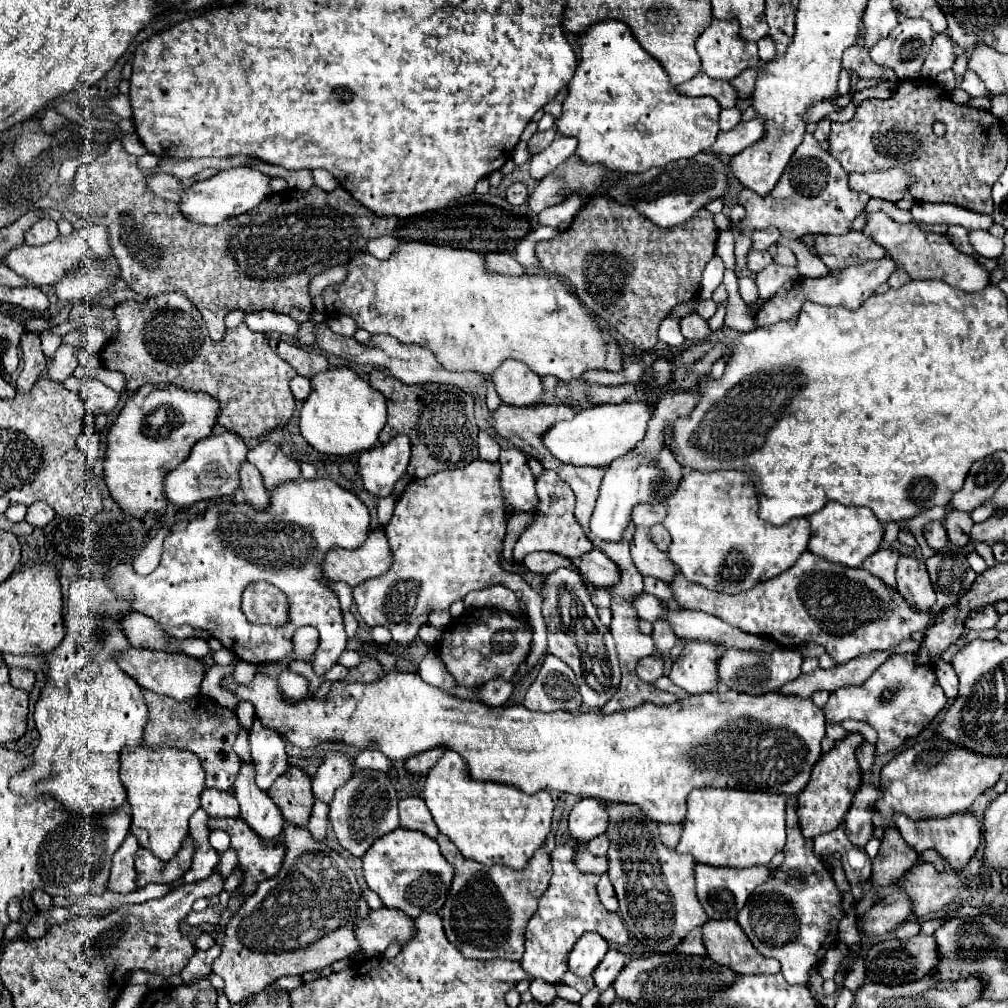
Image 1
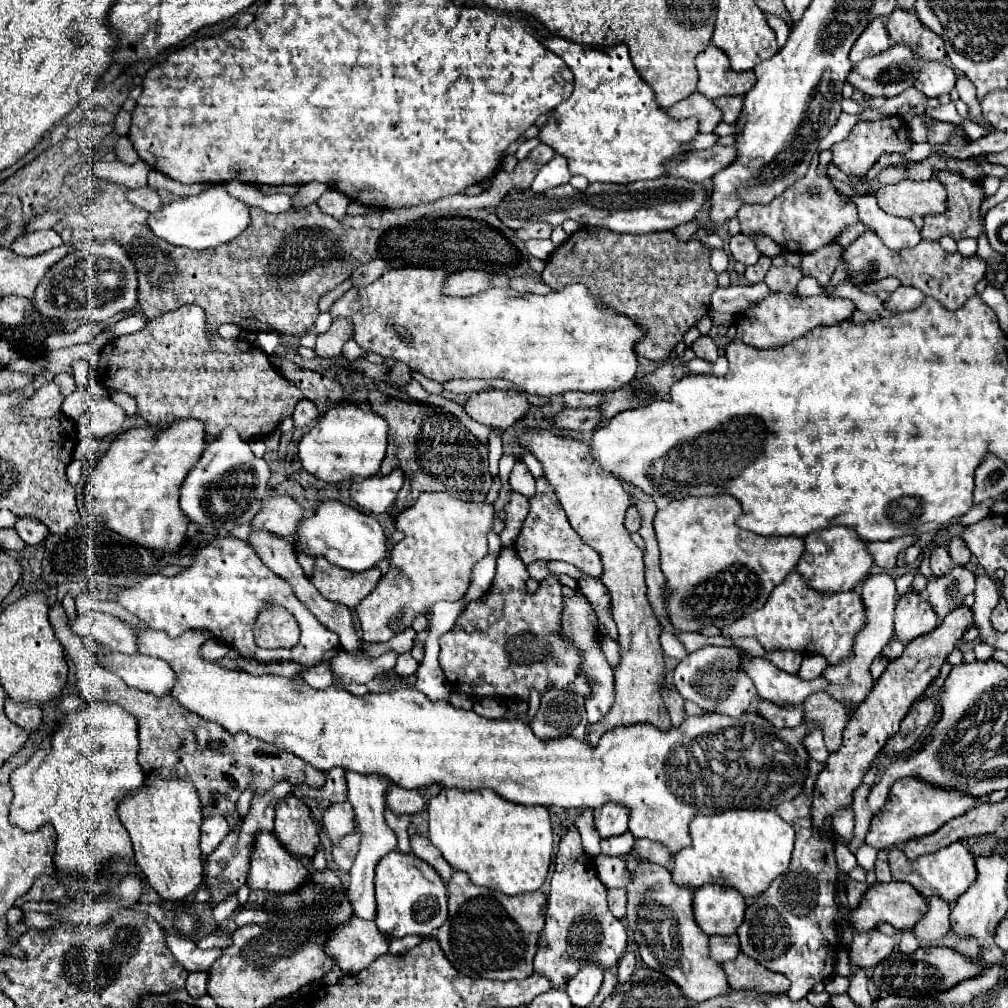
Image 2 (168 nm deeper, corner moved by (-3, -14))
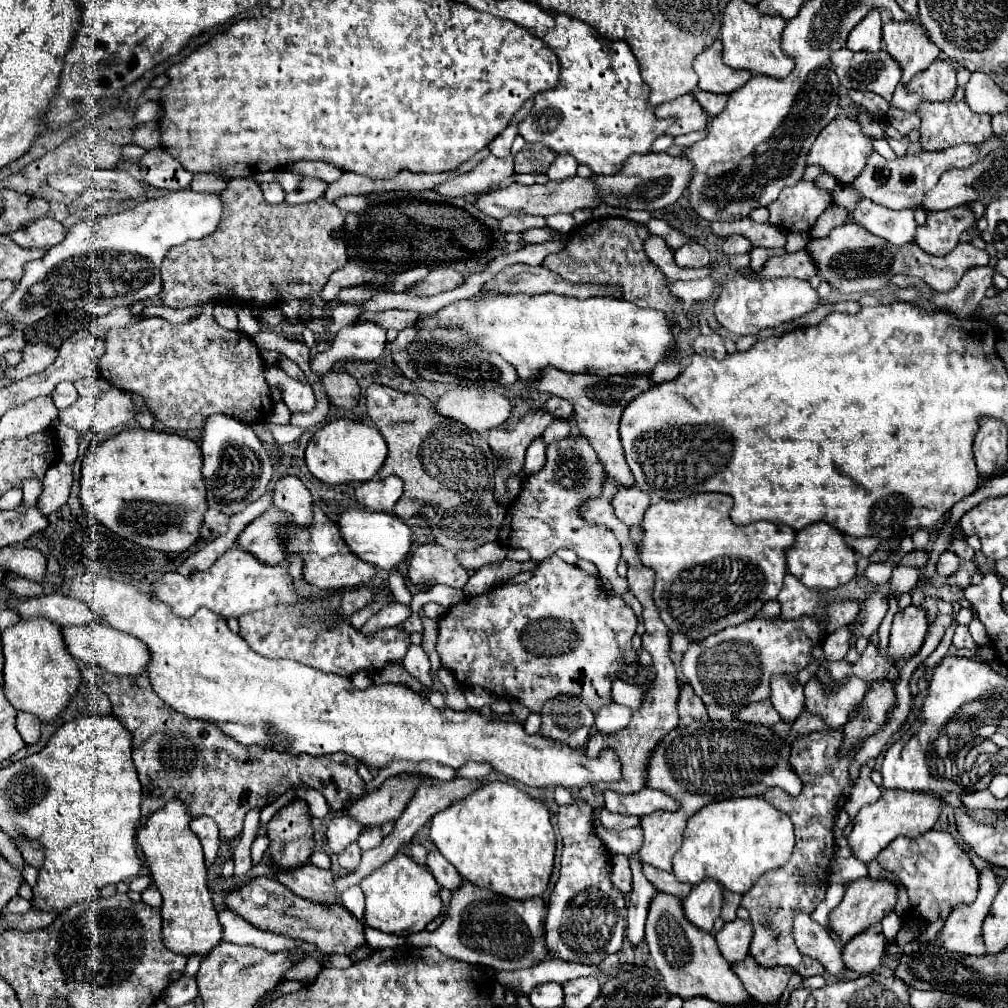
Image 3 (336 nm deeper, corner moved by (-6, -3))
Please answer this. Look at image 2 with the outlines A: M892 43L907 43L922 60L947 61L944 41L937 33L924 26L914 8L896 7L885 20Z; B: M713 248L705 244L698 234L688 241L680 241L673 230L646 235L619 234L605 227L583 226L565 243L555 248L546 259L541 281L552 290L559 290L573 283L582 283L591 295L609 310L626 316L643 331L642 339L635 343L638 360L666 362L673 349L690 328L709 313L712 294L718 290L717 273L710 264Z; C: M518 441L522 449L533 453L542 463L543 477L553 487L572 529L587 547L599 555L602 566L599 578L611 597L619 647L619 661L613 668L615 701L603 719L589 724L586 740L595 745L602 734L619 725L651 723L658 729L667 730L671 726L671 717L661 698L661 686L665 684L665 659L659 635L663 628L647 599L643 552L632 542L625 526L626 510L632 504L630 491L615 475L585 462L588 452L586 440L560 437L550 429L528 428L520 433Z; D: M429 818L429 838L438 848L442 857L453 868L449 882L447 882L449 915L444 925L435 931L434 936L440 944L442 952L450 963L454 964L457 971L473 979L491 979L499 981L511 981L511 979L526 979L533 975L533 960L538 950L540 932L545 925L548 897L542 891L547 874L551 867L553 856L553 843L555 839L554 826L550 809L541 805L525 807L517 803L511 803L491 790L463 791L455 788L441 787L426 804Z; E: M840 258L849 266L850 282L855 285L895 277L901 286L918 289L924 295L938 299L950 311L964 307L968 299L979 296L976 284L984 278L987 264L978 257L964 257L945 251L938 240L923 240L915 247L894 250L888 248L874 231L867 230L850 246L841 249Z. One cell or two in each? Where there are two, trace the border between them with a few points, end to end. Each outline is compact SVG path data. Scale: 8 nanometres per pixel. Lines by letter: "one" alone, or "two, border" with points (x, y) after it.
A: one
B: one
C: one
D: two, border (453, 869), (462, 870), (474, 883), (488, 886), (505, 894), (521, 894), (541, 888)
E: one

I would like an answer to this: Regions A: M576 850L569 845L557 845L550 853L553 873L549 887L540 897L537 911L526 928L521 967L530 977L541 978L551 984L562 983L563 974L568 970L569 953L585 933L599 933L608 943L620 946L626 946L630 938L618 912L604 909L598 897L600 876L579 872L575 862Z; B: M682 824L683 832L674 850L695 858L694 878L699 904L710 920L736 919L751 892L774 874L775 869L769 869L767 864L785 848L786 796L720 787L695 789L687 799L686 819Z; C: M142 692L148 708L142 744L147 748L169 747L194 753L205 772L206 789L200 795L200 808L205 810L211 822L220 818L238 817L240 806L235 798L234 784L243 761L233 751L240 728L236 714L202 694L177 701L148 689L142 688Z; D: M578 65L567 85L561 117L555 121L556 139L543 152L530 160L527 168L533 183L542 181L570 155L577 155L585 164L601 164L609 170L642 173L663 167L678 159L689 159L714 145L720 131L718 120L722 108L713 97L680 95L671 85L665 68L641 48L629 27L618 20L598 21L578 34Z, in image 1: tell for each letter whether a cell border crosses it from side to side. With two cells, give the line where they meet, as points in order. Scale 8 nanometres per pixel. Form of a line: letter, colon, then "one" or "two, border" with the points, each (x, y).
A: one
B: two, border (696, 863), (701, 862), (713, 866), (731, 867), (766, 866)
C: two, border (206, 788), (211, 787), (233, 792)
D: two, border (558, 134), (572, 136), (576, 140), (574, 153)

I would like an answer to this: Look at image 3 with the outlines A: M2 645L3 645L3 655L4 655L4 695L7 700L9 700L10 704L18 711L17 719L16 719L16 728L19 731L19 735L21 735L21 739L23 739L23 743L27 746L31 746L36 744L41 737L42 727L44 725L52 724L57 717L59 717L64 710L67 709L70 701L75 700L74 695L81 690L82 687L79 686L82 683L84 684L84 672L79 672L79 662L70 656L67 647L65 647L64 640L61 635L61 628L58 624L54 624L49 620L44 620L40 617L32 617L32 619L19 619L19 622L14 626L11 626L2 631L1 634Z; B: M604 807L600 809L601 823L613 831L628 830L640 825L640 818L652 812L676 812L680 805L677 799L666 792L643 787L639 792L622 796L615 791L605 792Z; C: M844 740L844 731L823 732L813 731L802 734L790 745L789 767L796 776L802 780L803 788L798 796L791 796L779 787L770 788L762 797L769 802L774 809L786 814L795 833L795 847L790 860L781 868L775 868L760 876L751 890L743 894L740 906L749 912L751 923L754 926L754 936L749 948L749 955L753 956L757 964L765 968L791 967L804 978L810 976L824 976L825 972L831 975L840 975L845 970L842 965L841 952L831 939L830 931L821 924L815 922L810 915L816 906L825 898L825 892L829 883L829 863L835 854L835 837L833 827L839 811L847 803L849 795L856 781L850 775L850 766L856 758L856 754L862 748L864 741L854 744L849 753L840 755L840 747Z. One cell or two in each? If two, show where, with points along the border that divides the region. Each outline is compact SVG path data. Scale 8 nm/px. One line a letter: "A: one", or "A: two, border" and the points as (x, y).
A: two, border (18, 712), (26, 711), (32, 713), (43, 725)
B: two, border (604, 807), (616, 813), (635, 815), (639, 819)
C: two, border (810, 914), (799, 910), (794, 915), (794, 944), (805, 955), (815, 958), (826, 971)

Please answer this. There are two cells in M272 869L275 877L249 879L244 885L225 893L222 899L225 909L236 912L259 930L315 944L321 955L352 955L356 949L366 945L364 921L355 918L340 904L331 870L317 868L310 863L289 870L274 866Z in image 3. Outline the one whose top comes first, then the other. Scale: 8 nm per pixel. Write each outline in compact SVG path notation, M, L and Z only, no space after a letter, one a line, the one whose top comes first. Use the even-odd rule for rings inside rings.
M310 863L289 870L277 869L274 866L272 869L277 881L300 898L323 906L340 904L340 895L337 893L331 870L317 868Z
M259 876L246 880L244 885L225 893L222 900L225 909L236 912L249 925L315 944L321 955L352 955L356 949L366 945L363 935L364 921L355 918L342 904L323 906L304 900L278 882L276 877Z

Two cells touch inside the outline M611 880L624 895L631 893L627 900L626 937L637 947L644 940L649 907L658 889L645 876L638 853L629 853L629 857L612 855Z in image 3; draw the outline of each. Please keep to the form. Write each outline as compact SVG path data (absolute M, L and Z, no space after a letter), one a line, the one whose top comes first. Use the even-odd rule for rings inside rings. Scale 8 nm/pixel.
M629 853L628 862L632 874L632 890L627 900L626 937L632 946L637 947L644 940L649 907L658 889L645 876L638 853Z
M612 855L611 880L624 895L631 893L632 874L628 857L624 855Z

